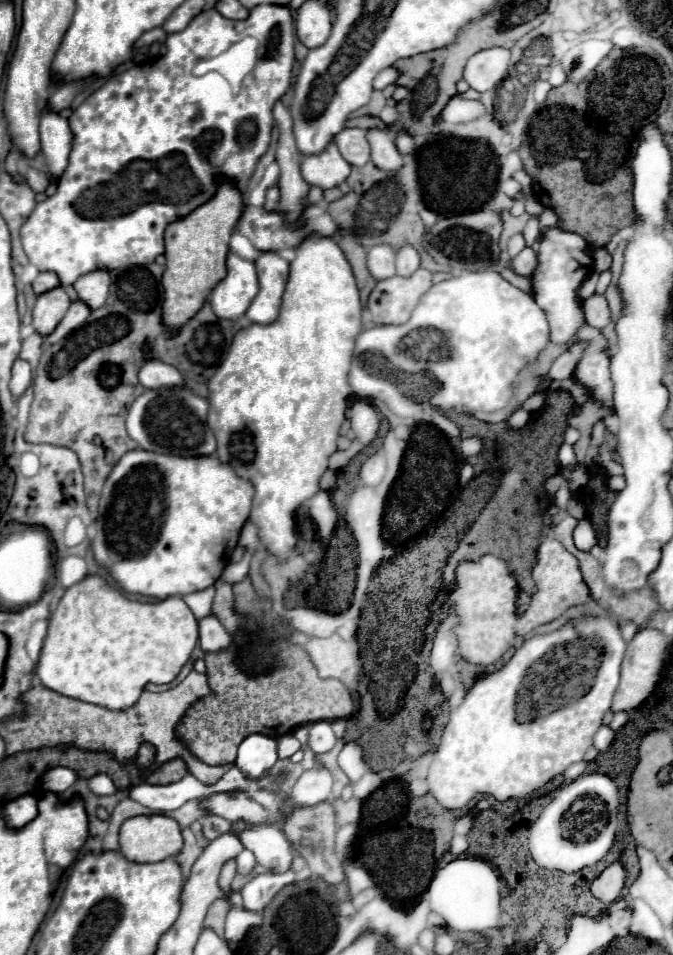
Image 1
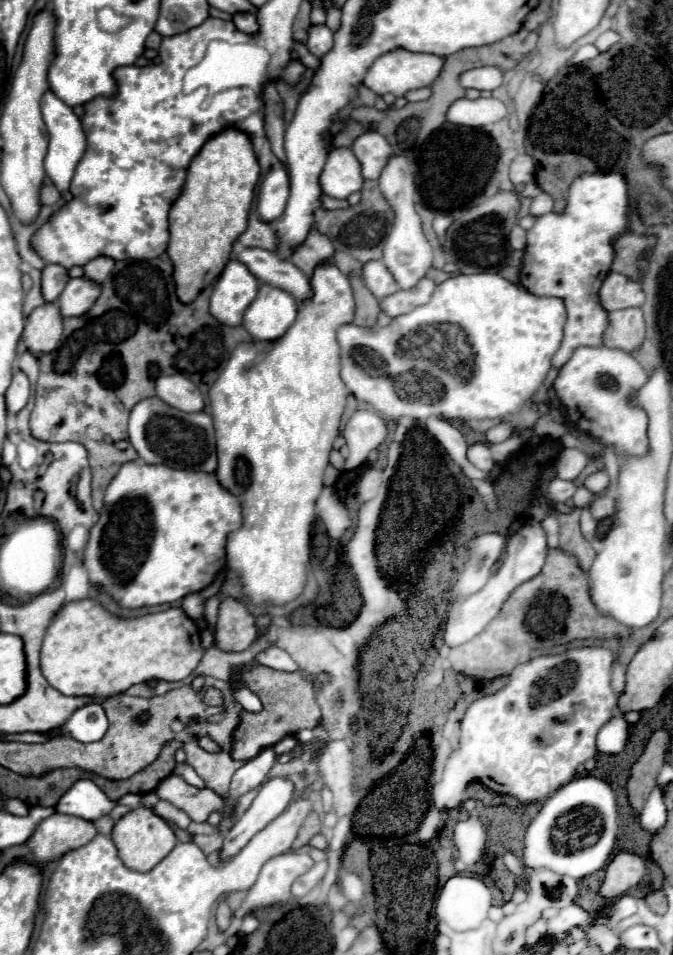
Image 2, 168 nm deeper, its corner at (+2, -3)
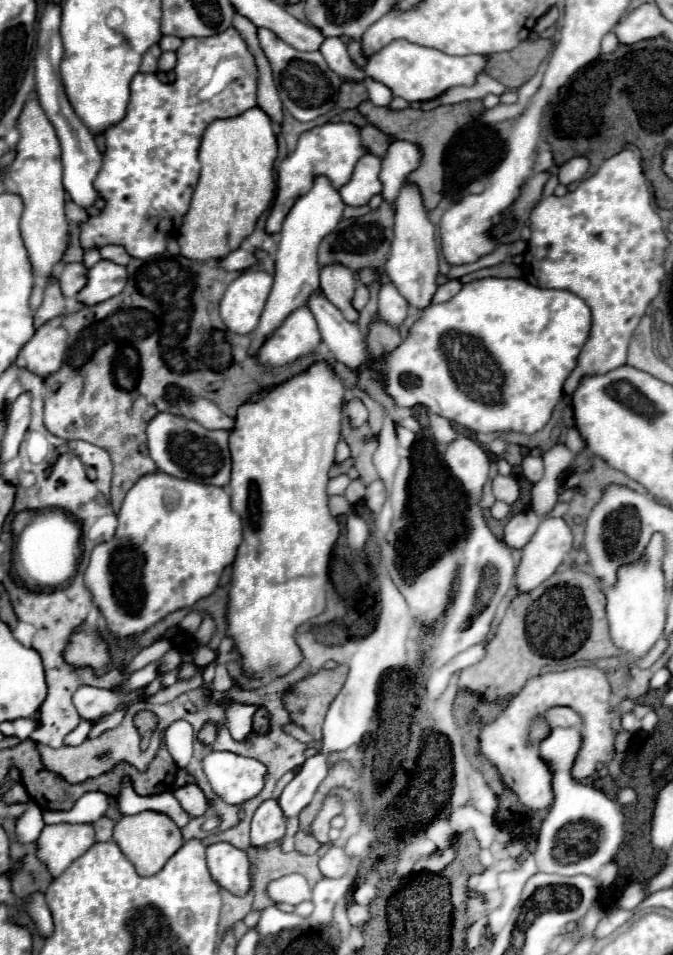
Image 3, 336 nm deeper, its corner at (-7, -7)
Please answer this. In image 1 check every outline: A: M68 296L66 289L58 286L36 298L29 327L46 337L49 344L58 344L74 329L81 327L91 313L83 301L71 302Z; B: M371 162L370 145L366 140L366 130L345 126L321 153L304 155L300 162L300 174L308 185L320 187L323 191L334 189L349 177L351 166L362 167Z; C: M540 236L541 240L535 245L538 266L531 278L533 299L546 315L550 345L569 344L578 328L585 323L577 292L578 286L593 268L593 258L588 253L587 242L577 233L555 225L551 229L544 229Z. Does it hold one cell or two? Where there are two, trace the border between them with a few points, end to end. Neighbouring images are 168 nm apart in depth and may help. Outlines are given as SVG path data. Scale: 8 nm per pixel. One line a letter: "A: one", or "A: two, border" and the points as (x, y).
A: two, border (71, 302), (65, 314), (46, 337)
B: two, border (331, 141), (338, 149), (339, 154), (351, 165)
C: one

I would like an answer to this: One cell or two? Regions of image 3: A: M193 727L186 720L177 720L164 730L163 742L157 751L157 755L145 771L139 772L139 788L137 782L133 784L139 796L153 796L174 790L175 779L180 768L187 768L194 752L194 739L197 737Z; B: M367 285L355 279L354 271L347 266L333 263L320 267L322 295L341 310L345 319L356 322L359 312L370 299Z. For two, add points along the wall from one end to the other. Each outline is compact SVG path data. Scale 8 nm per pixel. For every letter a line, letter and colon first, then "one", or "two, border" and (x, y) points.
A: two, border (163, 742), (169, 750), (172, 759), (180, 767)
B: two, border (359, 282), (352, 293), (351, 299), (351, 305), (358, 313)

